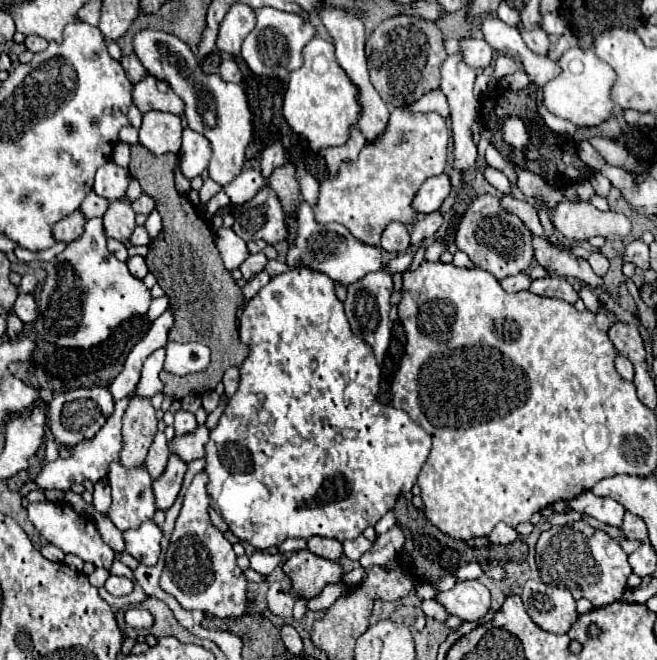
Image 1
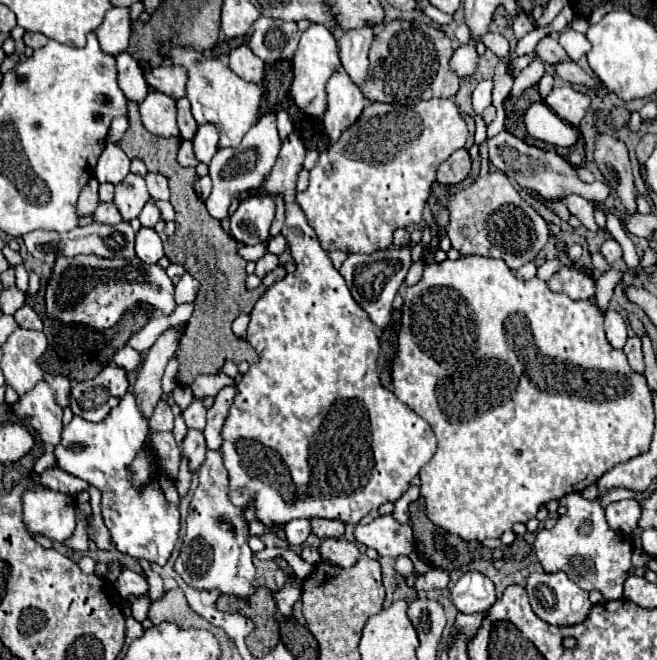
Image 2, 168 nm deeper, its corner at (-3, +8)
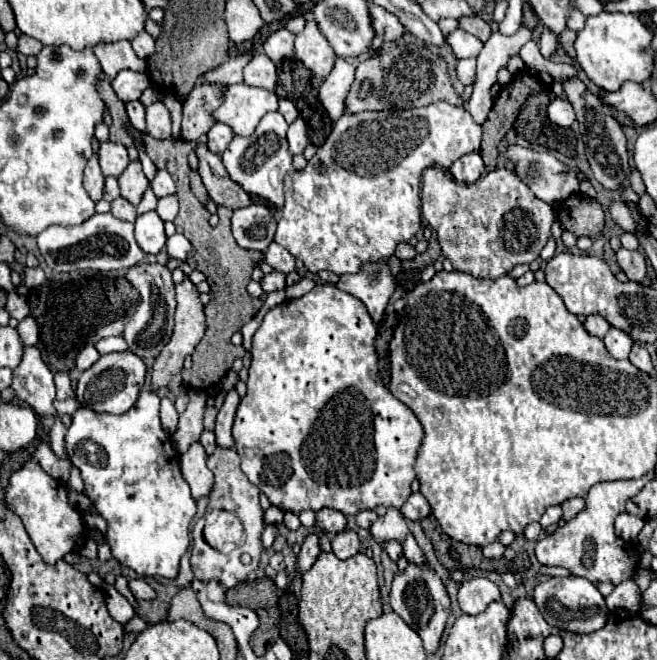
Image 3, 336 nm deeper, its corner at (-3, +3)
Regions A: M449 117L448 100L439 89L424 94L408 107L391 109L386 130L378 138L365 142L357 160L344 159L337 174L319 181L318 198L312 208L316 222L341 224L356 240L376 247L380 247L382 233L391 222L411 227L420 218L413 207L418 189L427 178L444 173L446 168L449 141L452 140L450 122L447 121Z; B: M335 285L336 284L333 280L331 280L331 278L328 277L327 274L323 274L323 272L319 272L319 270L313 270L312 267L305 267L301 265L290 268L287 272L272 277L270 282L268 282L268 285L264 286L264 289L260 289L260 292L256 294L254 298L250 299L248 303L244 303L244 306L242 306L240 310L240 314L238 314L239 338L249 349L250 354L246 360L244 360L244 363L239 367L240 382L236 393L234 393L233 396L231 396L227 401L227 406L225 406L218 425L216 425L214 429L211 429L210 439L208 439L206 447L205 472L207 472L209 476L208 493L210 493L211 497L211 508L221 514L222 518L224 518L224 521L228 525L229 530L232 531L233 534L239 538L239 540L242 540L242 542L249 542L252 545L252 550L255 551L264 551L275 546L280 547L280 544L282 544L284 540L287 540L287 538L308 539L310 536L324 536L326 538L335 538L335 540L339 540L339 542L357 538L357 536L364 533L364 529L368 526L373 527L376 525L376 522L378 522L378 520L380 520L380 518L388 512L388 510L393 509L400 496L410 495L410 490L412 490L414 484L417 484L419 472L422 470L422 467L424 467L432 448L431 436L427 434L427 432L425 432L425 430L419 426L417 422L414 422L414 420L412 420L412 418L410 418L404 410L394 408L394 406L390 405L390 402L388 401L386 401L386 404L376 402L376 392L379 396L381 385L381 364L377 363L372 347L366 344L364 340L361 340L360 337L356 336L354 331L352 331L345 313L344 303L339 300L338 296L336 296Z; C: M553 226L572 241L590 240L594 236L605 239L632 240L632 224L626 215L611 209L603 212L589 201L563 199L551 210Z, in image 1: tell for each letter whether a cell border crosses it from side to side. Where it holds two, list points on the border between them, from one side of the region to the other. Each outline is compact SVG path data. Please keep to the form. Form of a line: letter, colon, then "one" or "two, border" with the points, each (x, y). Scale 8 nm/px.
A: two, border (406, 108), (416, 112), (437, 111), (446, 119)
B: one
C: one

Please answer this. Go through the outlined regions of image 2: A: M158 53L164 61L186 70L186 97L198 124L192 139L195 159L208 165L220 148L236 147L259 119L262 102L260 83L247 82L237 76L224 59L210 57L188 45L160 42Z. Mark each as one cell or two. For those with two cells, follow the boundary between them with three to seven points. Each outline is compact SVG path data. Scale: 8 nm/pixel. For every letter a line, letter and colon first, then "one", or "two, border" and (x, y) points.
A: two, border (198, 125), (210, 122), (216, 128), (219, 135), (219, 148)

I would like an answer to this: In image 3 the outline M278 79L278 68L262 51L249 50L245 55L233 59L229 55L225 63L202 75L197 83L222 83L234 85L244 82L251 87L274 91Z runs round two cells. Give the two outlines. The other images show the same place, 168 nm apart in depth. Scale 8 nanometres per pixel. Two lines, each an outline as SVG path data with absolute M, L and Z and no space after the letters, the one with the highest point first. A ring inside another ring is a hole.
M252 50L235 59L233 54L229 55L225 63L202 75L197 83L222 83L230 86L244 82L244 67L251 61L252 55L254 55Z
M254 51L251 61L244 67L244 83L274 91L278 79L278 68L262 51Z

